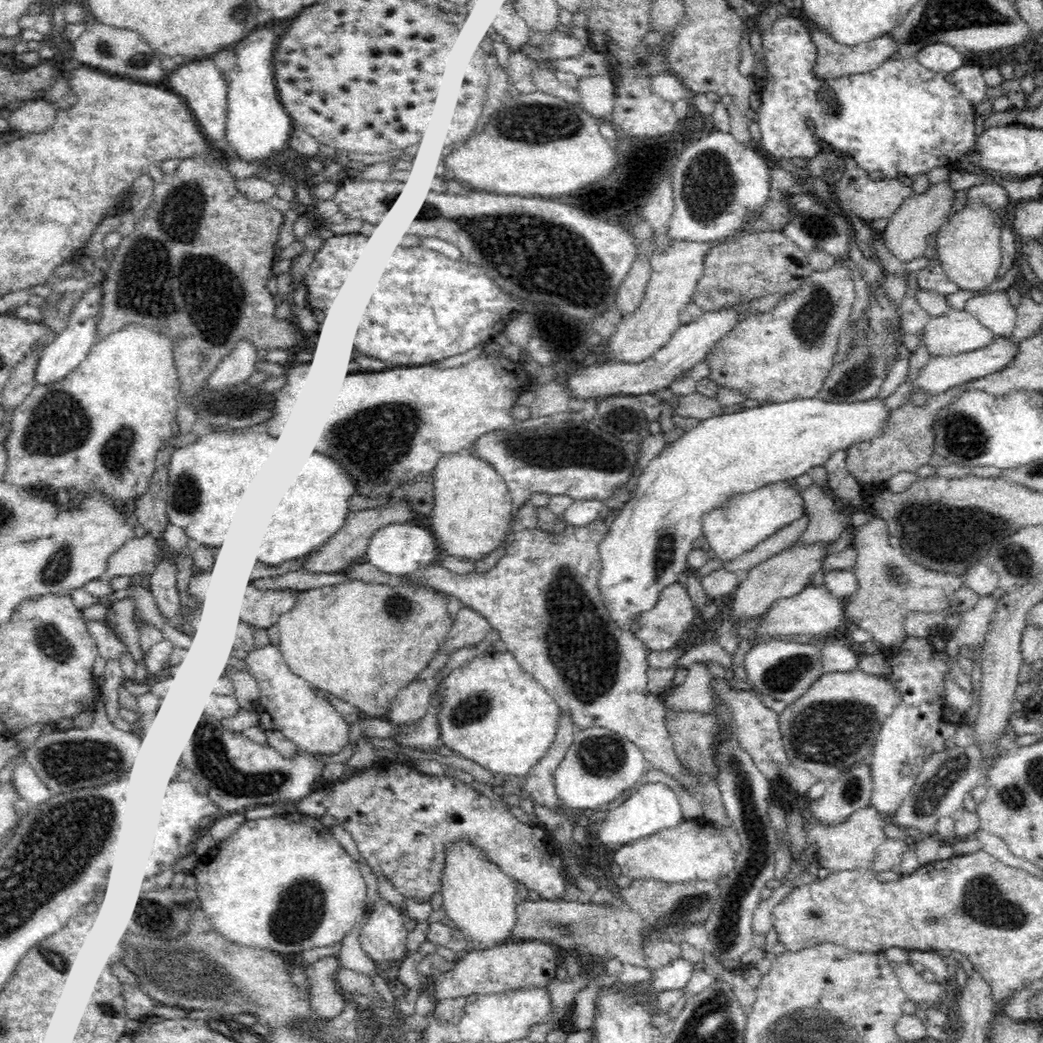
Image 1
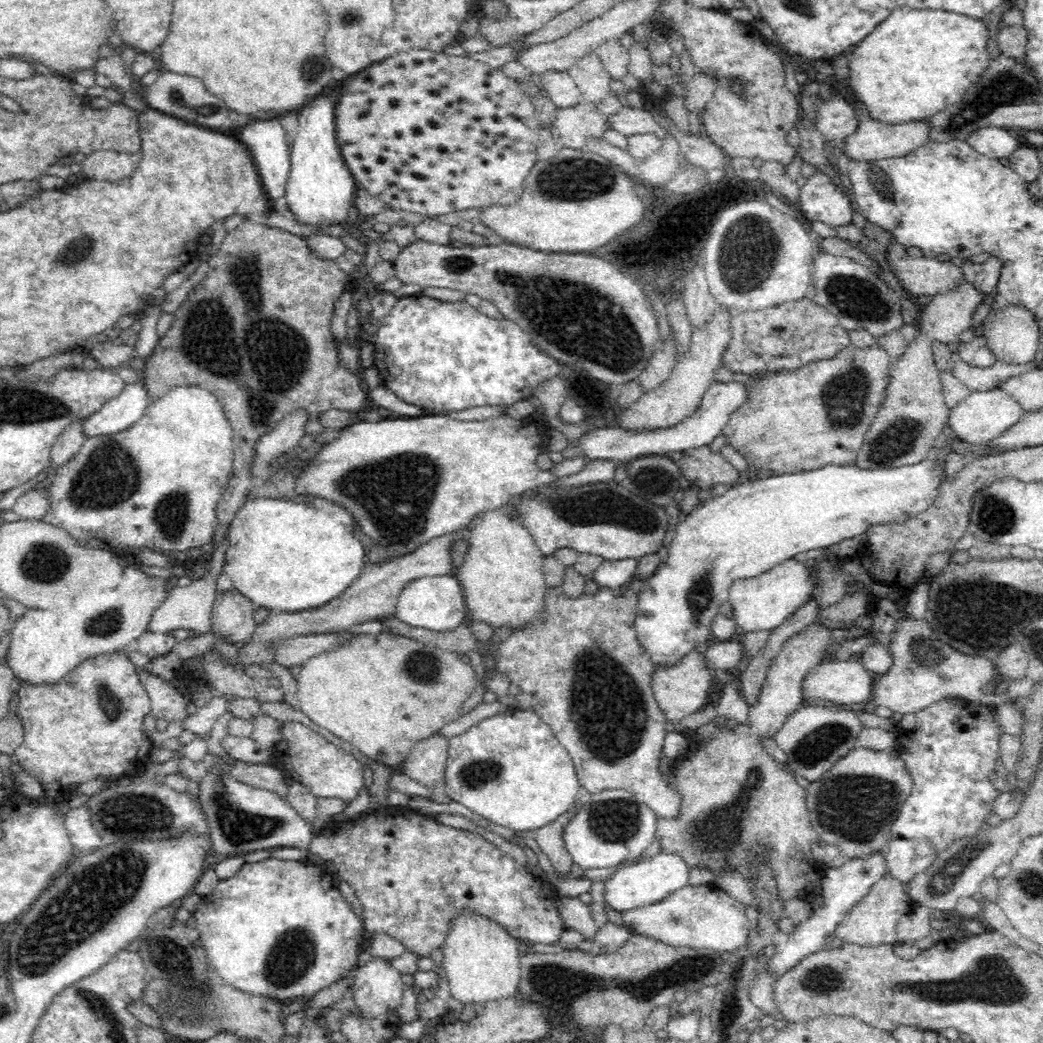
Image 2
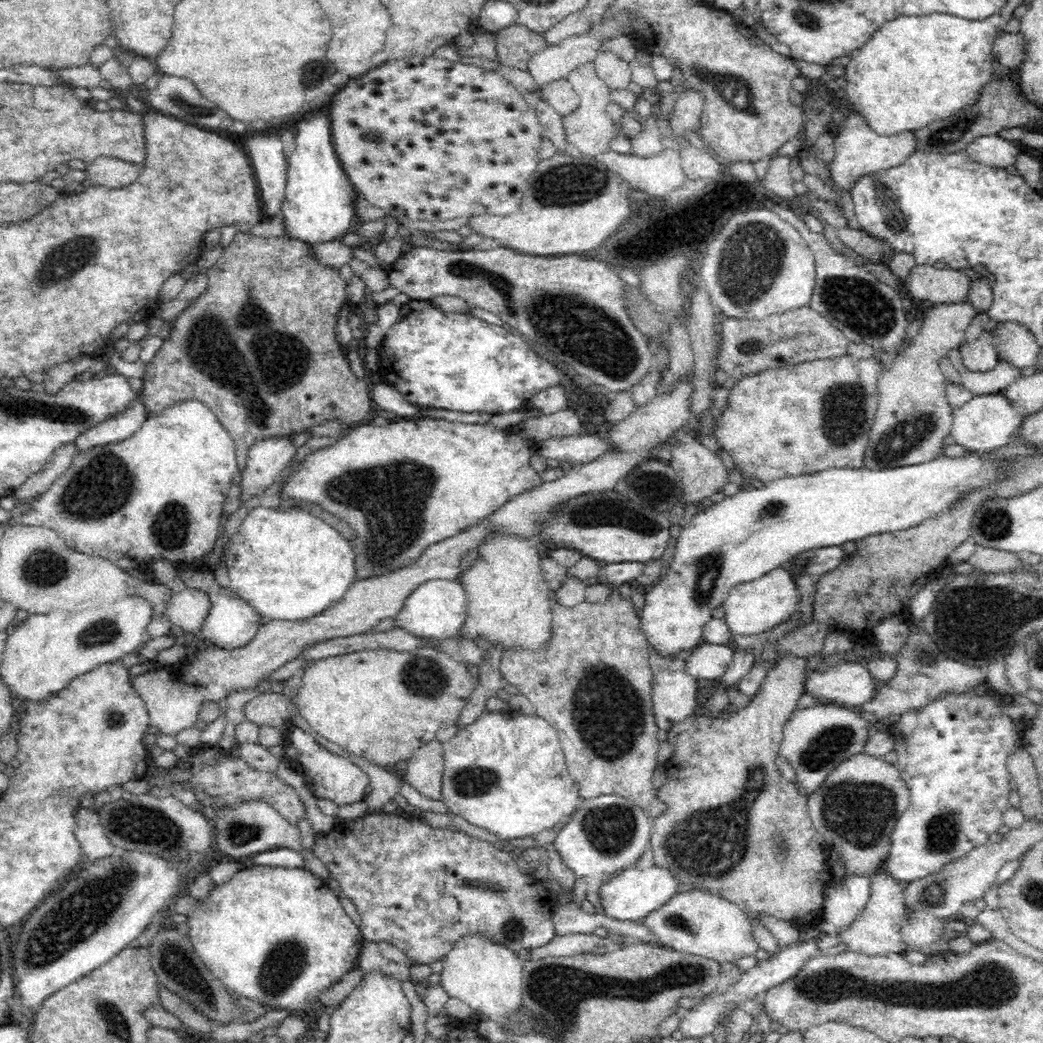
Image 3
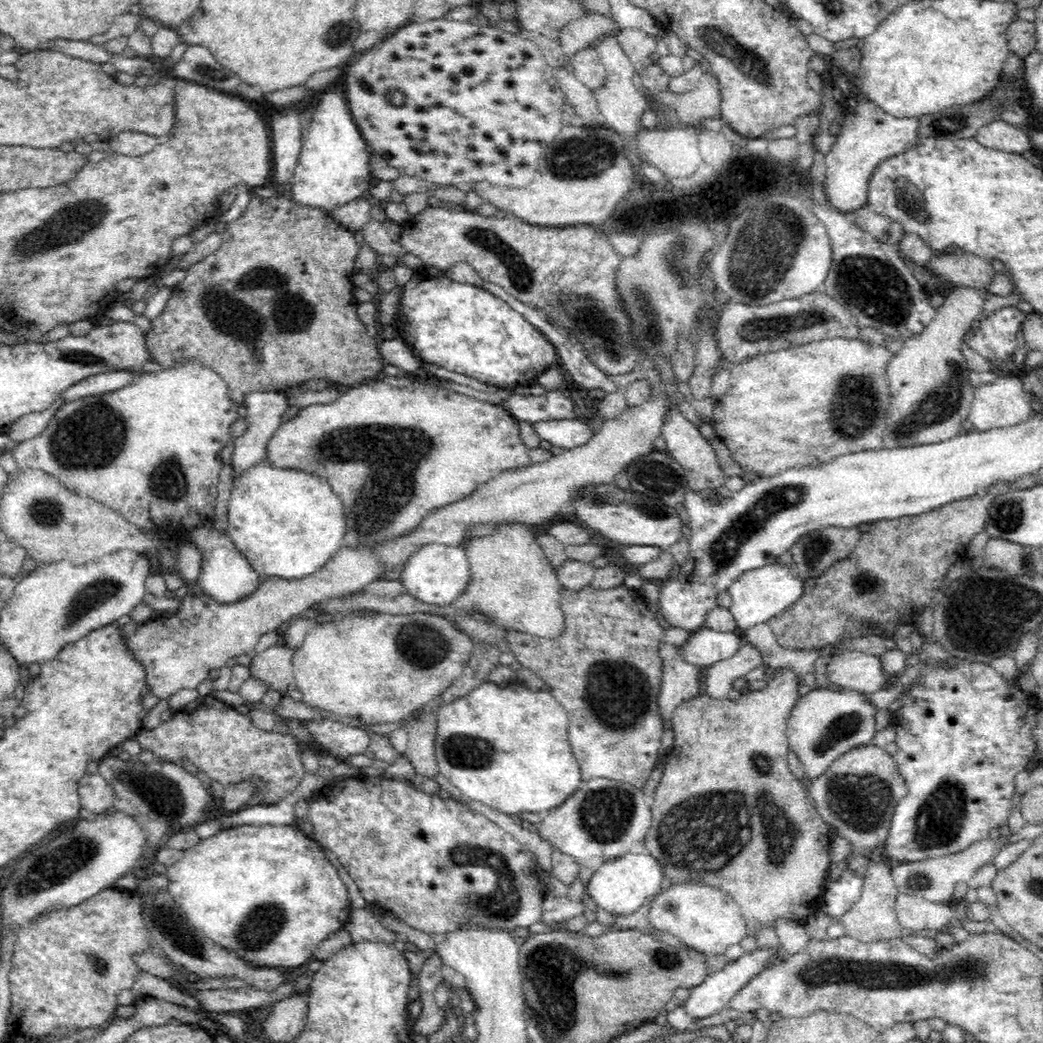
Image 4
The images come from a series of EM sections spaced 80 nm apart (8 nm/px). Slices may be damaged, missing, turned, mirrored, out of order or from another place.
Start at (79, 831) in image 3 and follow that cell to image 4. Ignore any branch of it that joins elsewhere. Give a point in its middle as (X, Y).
(96, 796)

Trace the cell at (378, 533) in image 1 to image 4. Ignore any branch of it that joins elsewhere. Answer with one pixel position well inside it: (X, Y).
(438, 572)

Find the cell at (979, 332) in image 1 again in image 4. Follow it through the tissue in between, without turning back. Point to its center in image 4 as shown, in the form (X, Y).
(1004, 403)

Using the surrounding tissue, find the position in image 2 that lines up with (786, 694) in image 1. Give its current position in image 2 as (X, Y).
(811, 761)

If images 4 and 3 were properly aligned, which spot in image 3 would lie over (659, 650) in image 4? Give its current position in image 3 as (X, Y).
(646, 670)

